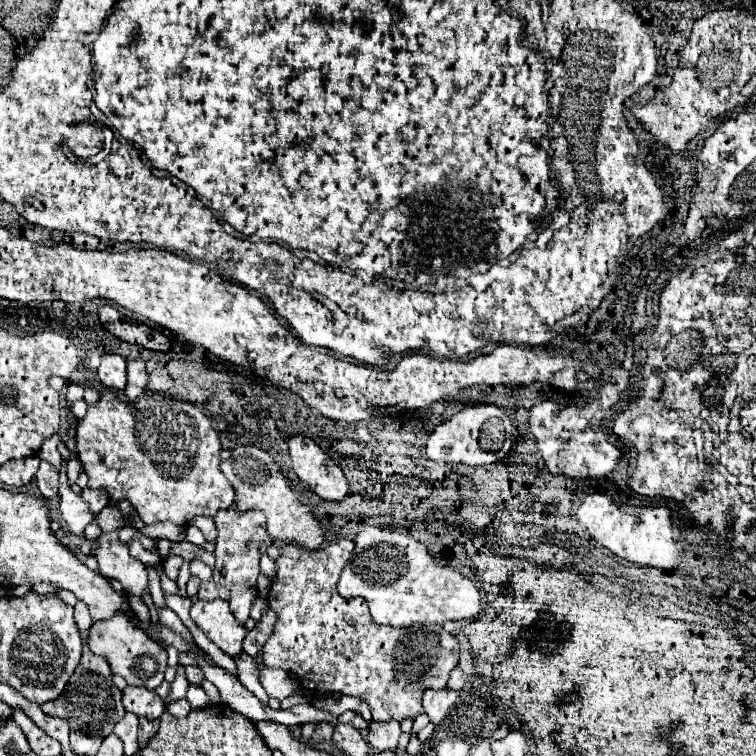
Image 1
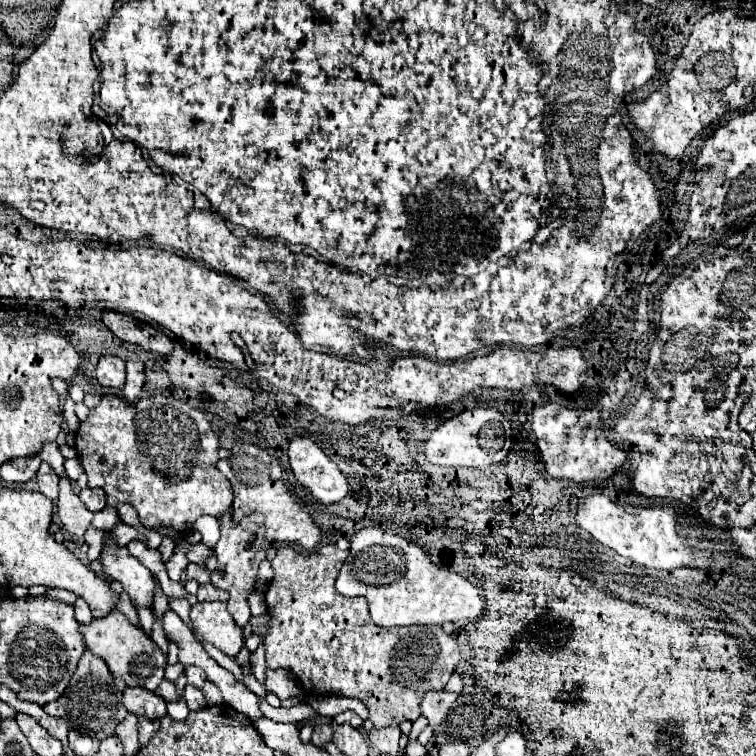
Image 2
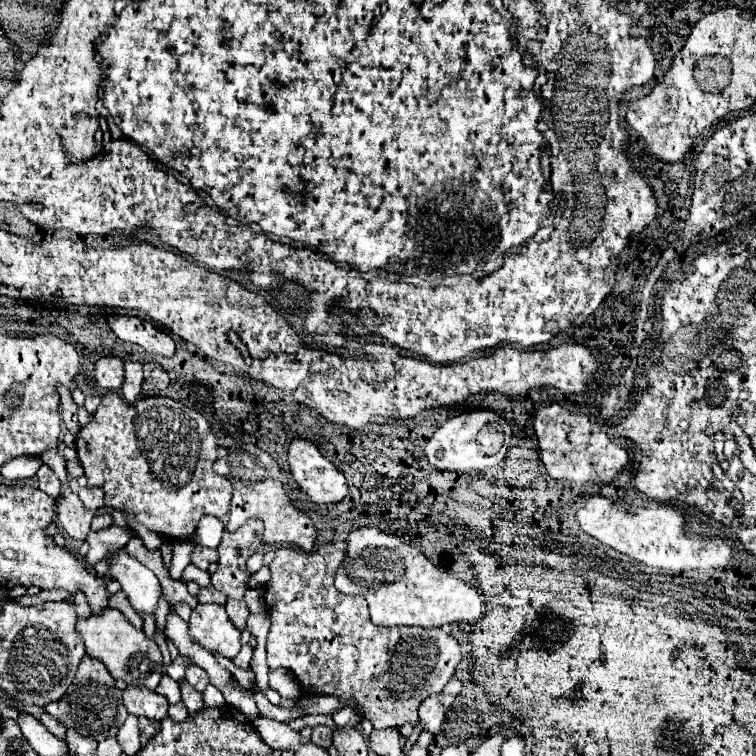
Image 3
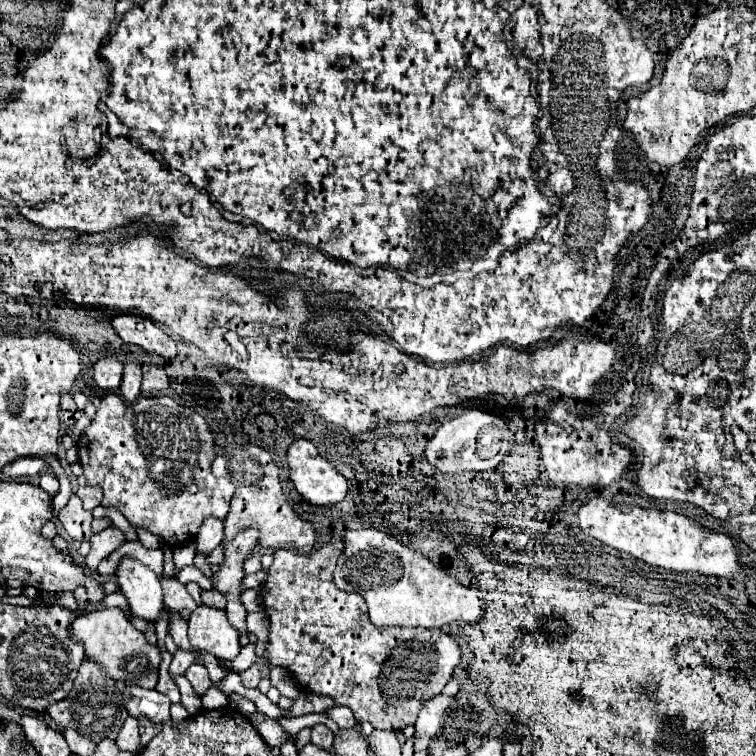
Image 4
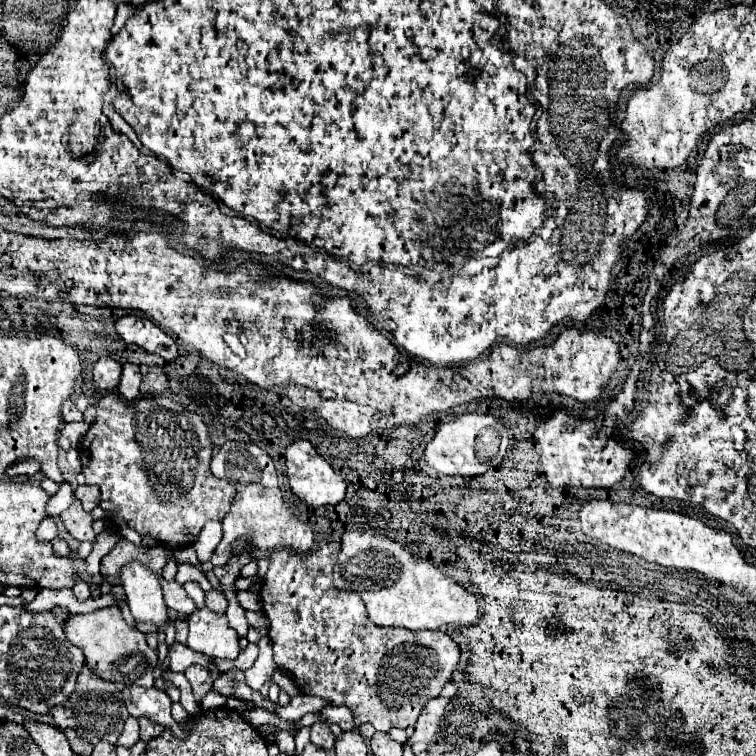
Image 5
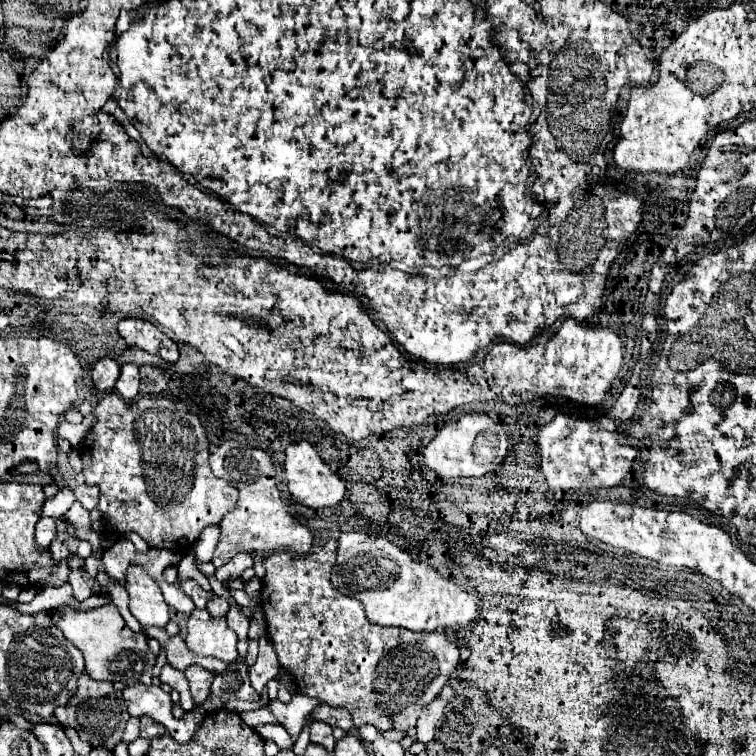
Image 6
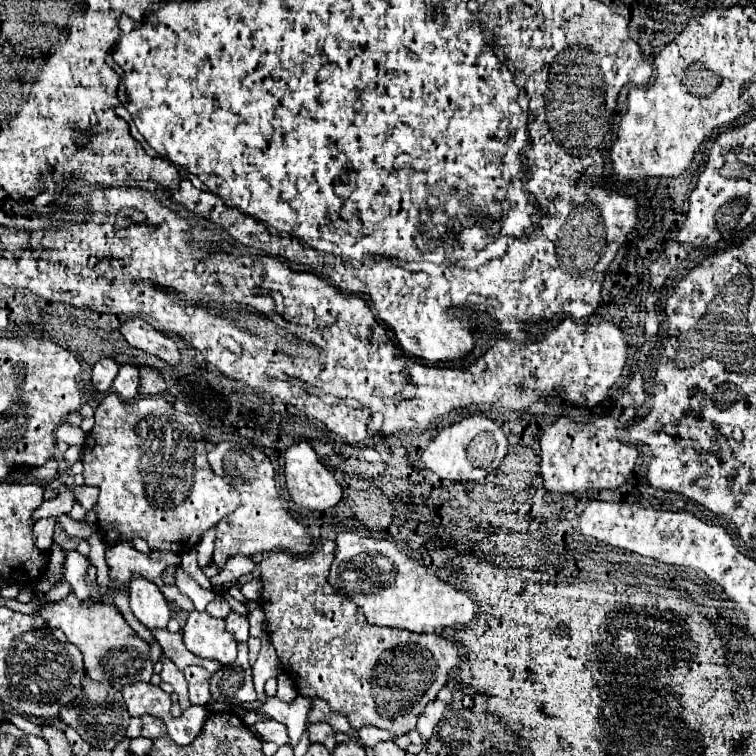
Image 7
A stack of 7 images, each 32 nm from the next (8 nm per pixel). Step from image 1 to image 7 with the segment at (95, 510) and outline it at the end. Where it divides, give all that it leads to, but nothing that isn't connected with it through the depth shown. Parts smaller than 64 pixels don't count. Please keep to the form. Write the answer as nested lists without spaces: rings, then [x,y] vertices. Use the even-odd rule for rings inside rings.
[[[76,486],[72,492],[74,492],[76,500],[78,500],[86,510],[92,510],[92,508],[96,506],[98,488],[94,488],[94,486]]]

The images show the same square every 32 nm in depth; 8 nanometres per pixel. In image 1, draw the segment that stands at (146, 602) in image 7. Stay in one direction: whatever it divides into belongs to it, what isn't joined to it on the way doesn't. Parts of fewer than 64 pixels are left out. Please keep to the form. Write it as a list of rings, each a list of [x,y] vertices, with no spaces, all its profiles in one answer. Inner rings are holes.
[[[102,532],[94,542],[84,540],[80,551],[86,556],[94,556],[102,576],[116,578],[124,590],[142,598],[148,590],[148,574],[140,560],[128,554],[128,546],[120,542],[118,532]]]

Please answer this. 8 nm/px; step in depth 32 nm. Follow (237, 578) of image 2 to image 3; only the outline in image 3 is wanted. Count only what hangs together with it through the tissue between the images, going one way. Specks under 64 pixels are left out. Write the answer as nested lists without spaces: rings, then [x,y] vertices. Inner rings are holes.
[[[248,520],[246,524],[242,524],[234,532],[226,532],[226,524],[224,524],[224,534],[222,534],[222,540],[218,544],[218,570],[212,574],[212,586],[216,590],[222,590],[222,592],[228,594],[226,612],[228,612],[230,620],[234,622],[234,626],[238,630],[246,628],[246,620],[250,616],[250,610],[248,610],[248,606],[244,602],[244,594],[250,588],[248,582],[250,582],[252,572],[248,570],[246,562],[256,552],[256,548],[260,548],[260,544],[262,544],[262,532],[264,532],[264,528],[262,528],[260,520]]]

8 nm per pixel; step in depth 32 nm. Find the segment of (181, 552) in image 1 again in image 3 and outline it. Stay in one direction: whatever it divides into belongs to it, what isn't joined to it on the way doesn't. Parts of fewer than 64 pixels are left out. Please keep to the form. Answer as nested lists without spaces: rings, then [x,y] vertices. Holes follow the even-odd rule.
[[[199,545],[195,546],[192,554],[192,563],[201,570],[208,571],[209,564],[218,561],[217,549],[201,548]]]

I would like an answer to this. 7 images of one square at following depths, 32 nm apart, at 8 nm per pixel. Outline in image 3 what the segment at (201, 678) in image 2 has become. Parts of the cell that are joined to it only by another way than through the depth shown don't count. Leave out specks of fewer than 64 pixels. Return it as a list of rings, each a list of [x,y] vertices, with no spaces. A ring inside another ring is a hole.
[[[190,664],[190,666],[186,668],[186,680],[188,680],[196,690],[200,690],[200,692],[204,692],[206,684],[210,682],[210,680],[208,680],[208,674],[206,674],[200,666],[194,666],[194,664]]]

